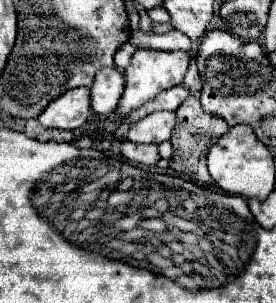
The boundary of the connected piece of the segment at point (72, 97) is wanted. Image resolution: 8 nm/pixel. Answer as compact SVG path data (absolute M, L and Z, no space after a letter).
M71 89L51 101L47 109L43 109L43 115L39 115L39 123L43 127L55 127L55 129L79 129L91 113L89 105L89 89Z

